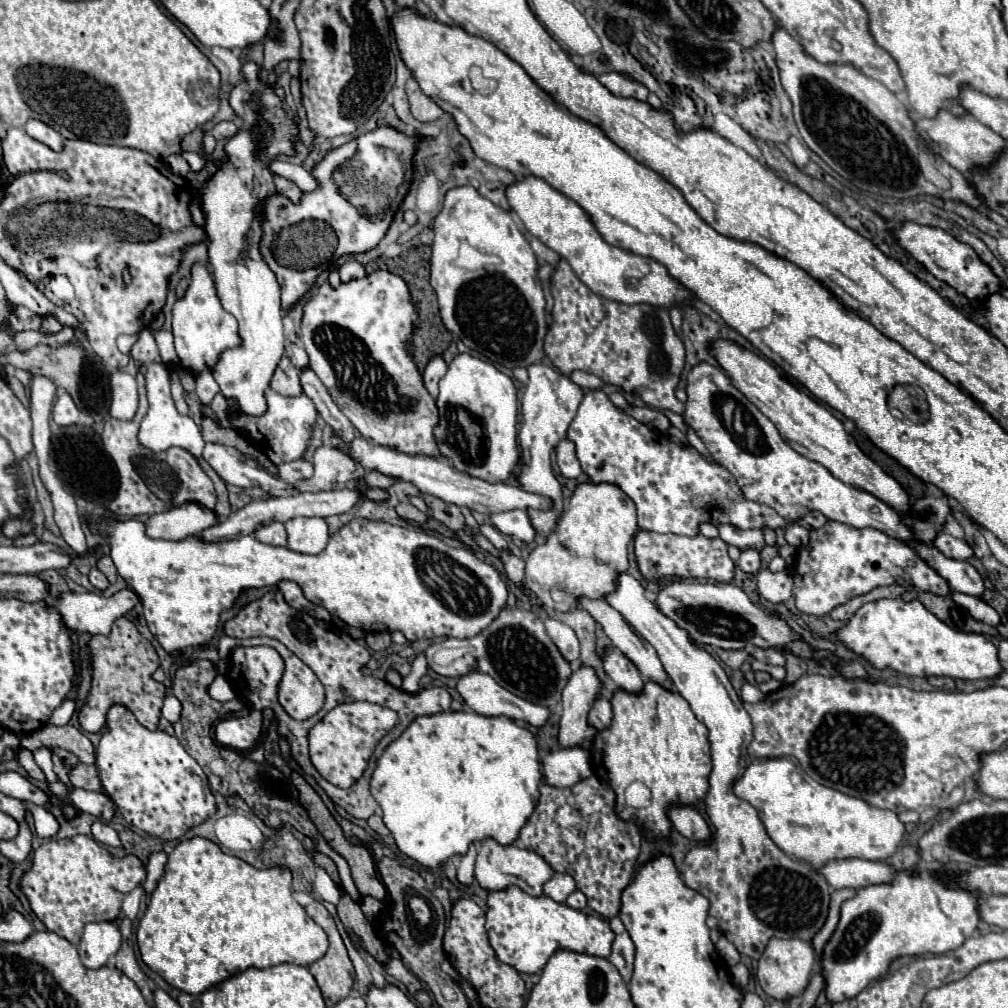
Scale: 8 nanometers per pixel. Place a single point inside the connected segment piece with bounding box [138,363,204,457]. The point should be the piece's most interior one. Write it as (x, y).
(163, 427)

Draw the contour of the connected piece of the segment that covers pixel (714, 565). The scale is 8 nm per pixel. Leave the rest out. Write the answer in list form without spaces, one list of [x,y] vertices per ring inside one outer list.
[[[636,533],[636,557],[640,573],[646,579],[682,577],[682,579],[714,579],[730,583],[734,577],[734,561],[728,557],[728,545],[722,539],[708,539],[704,535],[682,537],[672,533]]]

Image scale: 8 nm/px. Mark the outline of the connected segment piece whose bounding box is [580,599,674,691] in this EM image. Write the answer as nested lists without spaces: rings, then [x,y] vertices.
[[[580,599],[580,607],[584,611],[588,611],[604,627],[604,631],[612,639],[612,643],[638,667],[638,671],[642,673],[644,679],[654,681],[668,691],[674,689],[656,651],[654,651],[654,647],[646,639],[636,635],[634,627],[616,609],[612,609],[608,605],[608,601]]]

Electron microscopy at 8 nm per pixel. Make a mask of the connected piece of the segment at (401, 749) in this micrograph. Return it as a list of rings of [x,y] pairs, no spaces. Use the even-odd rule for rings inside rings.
[[[448,711],[448,713],[438,713],[432,717],[420,717],[420,719],[412,721],[410,727],[396,741],[392,741],[388,745],[388,749],[382,753],[382,757],[378,759],[378,765],[372,773],[370,793],[374,795],[378,805],[382,807],[384,825],[390,829],[400,853],[408,855],[410,859],[414,859],[422,867],[436,869],[436,867],[444,865],[452,855],[466,855],[468,845],[474,841],[484,841],[490,837],[494,841],[498,841],[500,845],[512,845],[518,839],[520,829],[524,827],[524,823],[528,821],[528,817],[536,809],[536,803],[540,799],[540,793],[538,793],[540,779],[542,779],[542,773],[540,773],[540,763],[538,763],[538,747],[536,747],[534,735],[528,729],[518,727],[508,717],[484,717],[484,715],[478,715],[474,711]]]

